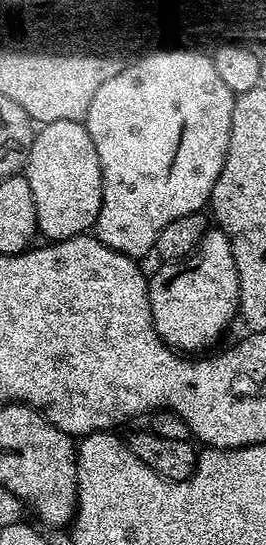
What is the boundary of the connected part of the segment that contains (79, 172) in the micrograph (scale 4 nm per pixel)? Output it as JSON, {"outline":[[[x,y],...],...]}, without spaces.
{"outline":[[[70,119],[42,124],[34,132],[31,140],[31,151],[27,155],[25,174],[29,181],[29,189],[33,189],[33,201],[37,205],[38,234],[44,235],[44,240],[72,239],[74,235],[82,235],[94,228],[103,200],[103,178],[97,149],[82,122]]]}

